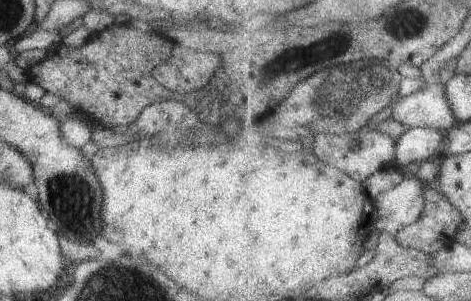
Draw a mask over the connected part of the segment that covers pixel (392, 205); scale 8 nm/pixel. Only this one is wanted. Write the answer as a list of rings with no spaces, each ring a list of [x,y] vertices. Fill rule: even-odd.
[[[409,176],[394,189],[382,192],[373,199],[378,232],[390,232],[396,236],[406,226],[416,223],[425,206],[424,189],[426,183]]]

